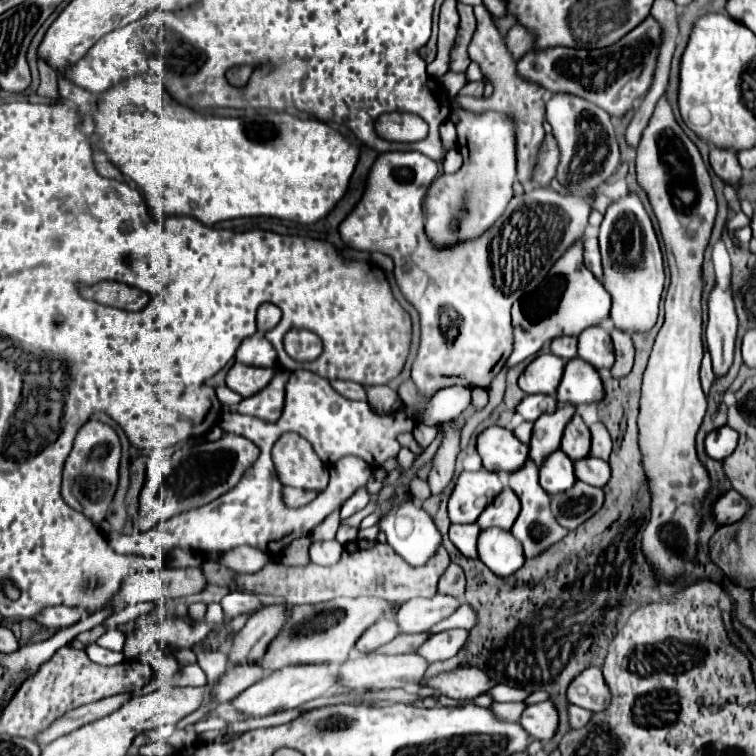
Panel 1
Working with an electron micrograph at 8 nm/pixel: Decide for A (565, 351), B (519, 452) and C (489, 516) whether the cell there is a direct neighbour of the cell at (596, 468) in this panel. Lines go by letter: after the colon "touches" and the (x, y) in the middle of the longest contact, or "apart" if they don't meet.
A: apart
B: apart
C: apart

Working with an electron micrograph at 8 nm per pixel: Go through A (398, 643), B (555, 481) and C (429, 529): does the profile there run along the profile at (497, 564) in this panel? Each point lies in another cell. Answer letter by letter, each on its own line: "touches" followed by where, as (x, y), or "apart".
A: apart
B: apart
C: apart

